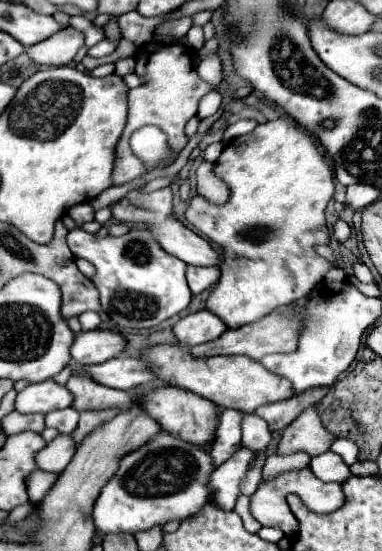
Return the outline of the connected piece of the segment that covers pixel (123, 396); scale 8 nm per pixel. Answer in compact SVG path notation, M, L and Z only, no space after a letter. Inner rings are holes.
M72 374L66 382L68 390L74 394L76 410L96 410L96 408L128 408L132 404L132 396L124 390L108 388L92 380L88 374Z

